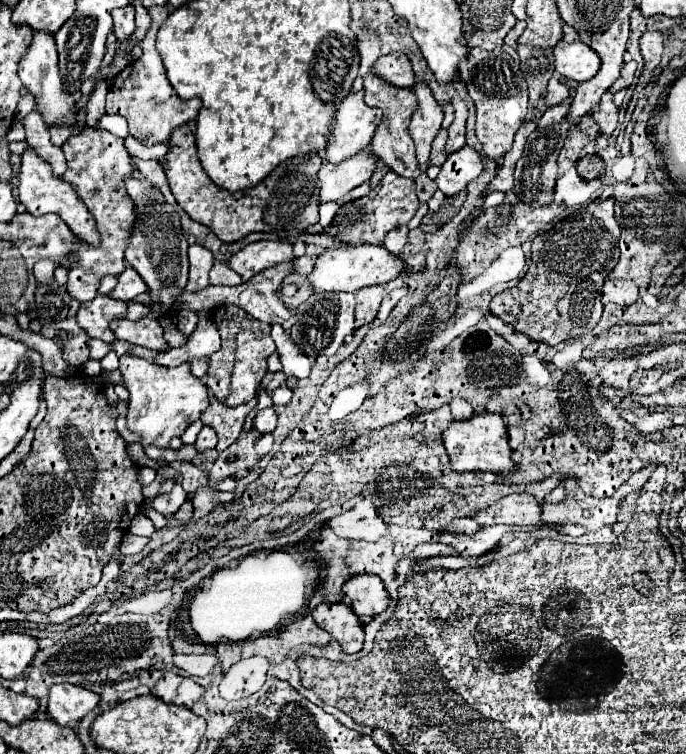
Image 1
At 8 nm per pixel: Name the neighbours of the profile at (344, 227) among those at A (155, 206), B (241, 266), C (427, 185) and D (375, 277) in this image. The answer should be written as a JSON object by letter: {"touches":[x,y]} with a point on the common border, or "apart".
{"A":"apart","B":"apart","C":{"touches":[415,187]},"D":{"touches":[362,244]}}

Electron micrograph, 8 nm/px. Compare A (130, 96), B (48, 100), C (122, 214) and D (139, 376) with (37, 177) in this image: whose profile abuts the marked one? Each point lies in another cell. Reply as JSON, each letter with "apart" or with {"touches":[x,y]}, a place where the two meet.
{"A":"apart","B":"apart","C":{"touches":[87,210]},"D":"apart"}

